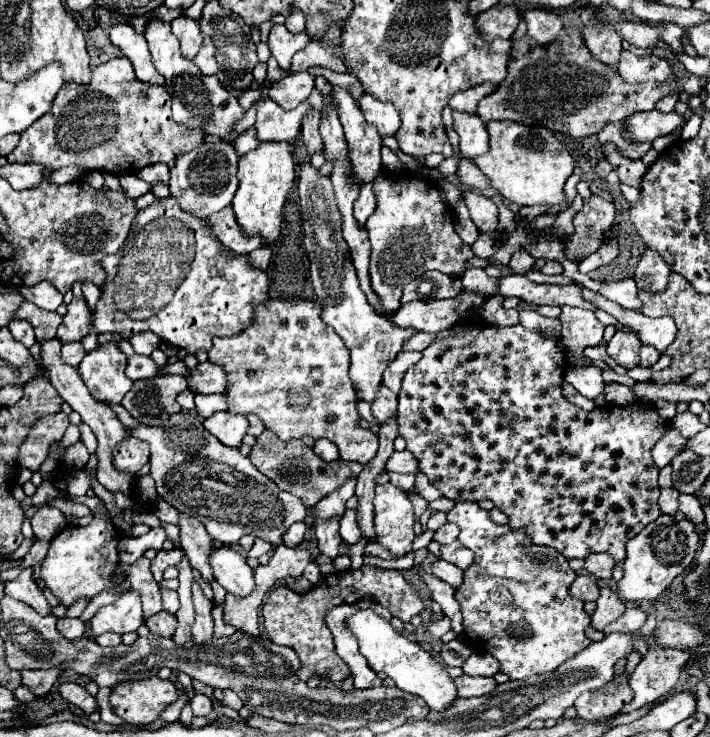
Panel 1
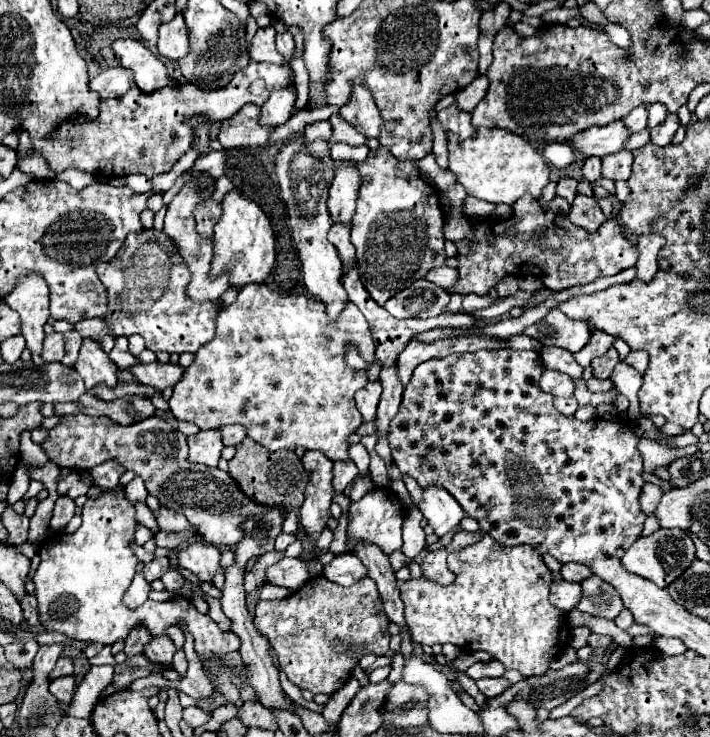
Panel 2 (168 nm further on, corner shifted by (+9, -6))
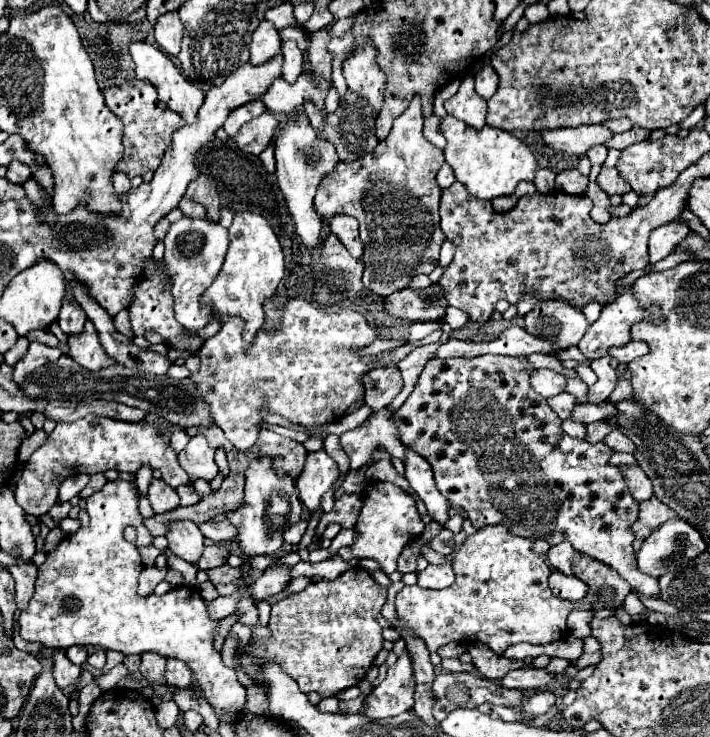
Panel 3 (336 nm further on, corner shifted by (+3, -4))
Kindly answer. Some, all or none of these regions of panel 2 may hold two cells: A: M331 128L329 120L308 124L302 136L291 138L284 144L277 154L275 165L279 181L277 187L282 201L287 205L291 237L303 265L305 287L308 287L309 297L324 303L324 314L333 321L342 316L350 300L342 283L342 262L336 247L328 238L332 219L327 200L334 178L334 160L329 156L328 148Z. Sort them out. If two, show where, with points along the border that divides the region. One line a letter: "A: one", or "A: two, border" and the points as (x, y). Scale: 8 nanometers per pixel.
A: two, border (301, 136), (309, 140), (327, 140)

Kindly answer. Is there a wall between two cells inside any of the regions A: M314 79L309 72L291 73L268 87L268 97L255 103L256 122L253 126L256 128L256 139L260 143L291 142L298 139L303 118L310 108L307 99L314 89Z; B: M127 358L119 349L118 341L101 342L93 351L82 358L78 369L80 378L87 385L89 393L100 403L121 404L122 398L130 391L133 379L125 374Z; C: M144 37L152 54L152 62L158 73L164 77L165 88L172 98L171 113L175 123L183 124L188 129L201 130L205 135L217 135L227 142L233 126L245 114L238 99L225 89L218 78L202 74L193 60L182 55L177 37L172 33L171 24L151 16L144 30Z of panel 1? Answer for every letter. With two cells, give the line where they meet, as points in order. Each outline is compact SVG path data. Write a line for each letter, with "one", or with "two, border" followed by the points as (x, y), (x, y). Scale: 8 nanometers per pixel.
A: two, border (267, 97), (274, 100), (284, 109), (294, 108), (301, 101), (306, 101)
B: one
C: one

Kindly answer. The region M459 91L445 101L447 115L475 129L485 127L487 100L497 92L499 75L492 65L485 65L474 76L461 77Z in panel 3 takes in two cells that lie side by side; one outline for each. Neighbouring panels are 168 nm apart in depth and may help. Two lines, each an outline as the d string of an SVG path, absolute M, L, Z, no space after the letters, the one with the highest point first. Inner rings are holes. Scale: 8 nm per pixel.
M485 65L482 69L474 74L474 88L475 92L480 95L482 99L490 99L497 92L499 85L499 75L492 65Z
M464 75L460 80L459 91L445 101L447 115L475 129L481 129L486 124L487 100L475 92L474 76Z

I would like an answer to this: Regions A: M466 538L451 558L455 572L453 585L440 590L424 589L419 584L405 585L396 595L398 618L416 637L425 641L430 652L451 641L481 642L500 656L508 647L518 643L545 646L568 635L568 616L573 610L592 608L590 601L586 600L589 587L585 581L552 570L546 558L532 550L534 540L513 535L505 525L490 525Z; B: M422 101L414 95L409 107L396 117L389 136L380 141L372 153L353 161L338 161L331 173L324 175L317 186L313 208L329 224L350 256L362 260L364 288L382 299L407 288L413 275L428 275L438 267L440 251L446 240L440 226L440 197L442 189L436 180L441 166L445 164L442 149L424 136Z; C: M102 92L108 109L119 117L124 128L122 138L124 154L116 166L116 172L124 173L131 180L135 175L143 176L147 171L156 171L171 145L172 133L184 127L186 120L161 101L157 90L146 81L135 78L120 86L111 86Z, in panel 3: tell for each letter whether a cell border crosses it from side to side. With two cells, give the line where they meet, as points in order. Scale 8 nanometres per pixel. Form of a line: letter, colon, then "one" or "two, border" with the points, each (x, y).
A: two, border (552, 570), (548, 574), (547, 583), (550, 590), (556, 596), (568, 600), (585, 598)
B: two, border (327, 221), (332, 216), (344, 213), (357, 222), (359, 238), (363, 244), (362, 259)
C: one

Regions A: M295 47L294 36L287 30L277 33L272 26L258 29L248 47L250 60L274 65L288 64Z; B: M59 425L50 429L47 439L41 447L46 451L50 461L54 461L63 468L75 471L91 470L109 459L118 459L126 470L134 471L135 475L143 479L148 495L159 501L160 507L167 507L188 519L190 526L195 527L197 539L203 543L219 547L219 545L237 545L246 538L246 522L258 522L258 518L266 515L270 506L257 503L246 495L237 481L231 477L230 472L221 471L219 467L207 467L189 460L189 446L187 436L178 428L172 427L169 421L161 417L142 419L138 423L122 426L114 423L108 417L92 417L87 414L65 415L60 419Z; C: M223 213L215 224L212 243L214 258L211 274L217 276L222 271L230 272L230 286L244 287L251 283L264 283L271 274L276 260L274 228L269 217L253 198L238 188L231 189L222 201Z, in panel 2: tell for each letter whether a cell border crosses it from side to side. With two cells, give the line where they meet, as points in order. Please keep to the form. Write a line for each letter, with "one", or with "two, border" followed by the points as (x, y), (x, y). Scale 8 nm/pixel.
A: two, border (276, 32), (275, 46), (287, 58)
B: one
C: one

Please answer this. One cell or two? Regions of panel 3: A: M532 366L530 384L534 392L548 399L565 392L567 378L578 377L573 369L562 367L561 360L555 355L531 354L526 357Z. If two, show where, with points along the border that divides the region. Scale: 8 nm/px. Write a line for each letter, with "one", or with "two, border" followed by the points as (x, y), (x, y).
A: two, border (532, 370), (541, 367), (551, 368), (566, 378)

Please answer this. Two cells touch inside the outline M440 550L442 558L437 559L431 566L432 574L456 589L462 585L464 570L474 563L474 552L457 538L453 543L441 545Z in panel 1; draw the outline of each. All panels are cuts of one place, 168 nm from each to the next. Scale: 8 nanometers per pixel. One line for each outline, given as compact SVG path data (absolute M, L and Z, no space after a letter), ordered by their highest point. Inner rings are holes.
M456 538L456 541L450 544L441 545L441 557L444 561L456 565L459 569L466 570L474 563L474 552L470 551L461 540Z
M437 559L433 566L431 566L431 571L433 575L436 575L441 581L449 583L453 589L460 587L462 581L464 580L464 570L459 569L456 565L444 561L444 559Z

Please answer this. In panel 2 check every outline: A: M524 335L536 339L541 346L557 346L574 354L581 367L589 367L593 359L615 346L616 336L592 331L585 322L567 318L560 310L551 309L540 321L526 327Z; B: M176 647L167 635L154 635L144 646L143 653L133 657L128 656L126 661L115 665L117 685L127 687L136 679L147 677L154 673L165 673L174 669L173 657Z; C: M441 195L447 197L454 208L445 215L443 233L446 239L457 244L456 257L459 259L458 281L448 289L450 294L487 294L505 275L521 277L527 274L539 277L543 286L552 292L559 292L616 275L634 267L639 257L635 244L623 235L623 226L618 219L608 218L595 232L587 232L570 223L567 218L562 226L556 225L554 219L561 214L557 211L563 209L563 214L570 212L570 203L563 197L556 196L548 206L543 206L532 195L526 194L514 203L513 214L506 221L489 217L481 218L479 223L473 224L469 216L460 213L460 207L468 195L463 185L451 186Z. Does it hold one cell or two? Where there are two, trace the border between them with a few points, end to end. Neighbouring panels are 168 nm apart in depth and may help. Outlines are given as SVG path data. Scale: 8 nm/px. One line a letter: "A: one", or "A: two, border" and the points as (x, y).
A: two, border (592, 331), (590, 339), (586, 344), (573, 353)
B: two, border (143, 652), (154, 663), (159, 663), (162, 666), (172, 665)
C: one

